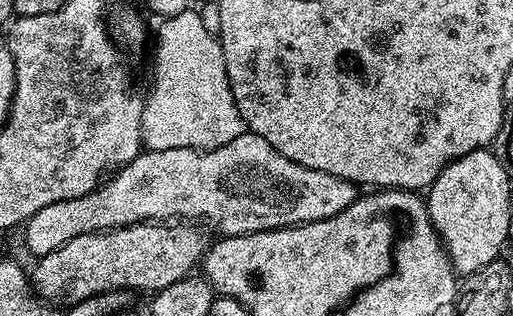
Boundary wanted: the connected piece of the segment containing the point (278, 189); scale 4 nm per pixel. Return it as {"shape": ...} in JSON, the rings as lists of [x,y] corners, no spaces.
{"shape":[[[245,133],[234,137],[234,141],[209,151],[195,151],[189,147],[161,151],[141,150],[140,154],[134,157],[134,161],[125,163],[115,174],[105,178],[95,191],[66,201],[54,201],[54,205],[38,209],[38,213],[31,215],[27,223],[23,224],[22,232],[24,231],[24,243],[28,246],[29,253],[32,257],[39,257],[86,233],[112,231],[115,227],[129,227],[135,223],[149,221],[209,223],[214,230],[220,231],[218,233],[221,236],[296,227],[299,223],[334,217],[334,213],[342,213],[342,209],[349,207],[357,197],[357,184],[342,177],[334,177],[330,173],[322,173],[322,169],[306,169],[306,165],[298,165],[298,161],[282,157],[282,153],[278,153],[278,149],[274,149],[270,141]]]}

